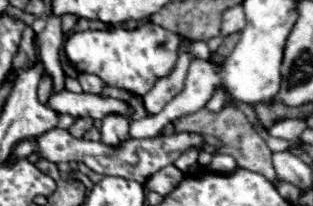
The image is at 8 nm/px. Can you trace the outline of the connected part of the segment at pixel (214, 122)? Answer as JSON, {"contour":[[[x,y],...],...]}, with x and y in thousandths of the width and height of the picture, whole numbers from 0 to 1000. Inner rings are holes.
{"contour":[[[716,510],[703,549],[677,549],[665,529],[639,529],[639,539],[613,549],[613,558],[575,568],[556,597],[556,617],[562,617],[562,636],[601,636],[601,646],[639,646],[639,655],[684,655],[684,665],[696,665],[716,694],[716,714],[728,694],[741,694],[741,762],[754,762],[760,811],[818,830],[818,840],[843,850],[869,898],[888,908],[888,859],[882,859],[882,830],[875,830],[875,801],[869,801],[869,733],[856,723],[850,684],[812,636],[812,607],[748,510]]]}

